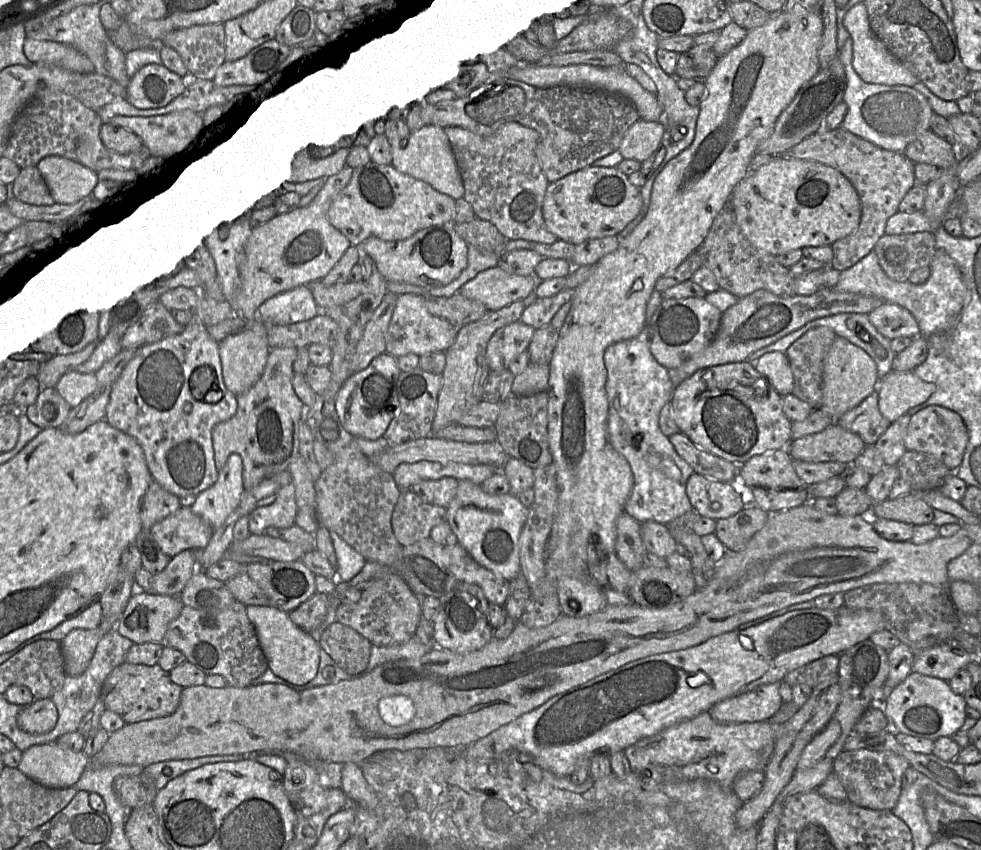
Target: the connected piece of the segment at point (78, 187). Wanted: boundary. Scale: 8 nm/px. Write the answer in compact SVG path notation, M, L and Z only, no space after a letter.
M59 156L45 157L36 169L56 204L86 201L98 183L96 172Z

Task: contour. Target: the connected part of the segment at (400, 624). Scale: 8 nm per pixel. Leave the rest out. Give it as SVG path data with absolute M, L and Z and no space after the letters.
M395 572L380 575L368 582L361 590L359 600L343 604L336 610L335 620L347 625L364 636L372 645L390 646L408 641L414 634L421 618L420 600Z

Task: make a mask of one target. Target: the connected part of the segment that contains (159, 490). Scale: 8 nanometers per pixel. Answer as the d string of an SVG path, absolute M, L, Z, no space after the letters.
M152 481L141 502L141 523L144 528L175 512L181 506L180 498Z

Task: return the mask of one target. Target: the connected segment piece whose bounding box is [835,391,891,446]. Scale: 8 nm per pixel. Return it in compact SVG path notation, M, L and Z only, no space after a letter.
M876 391L857 407L842 415L835 423L858 434L866 446L874 445L891 425L879 410Z

